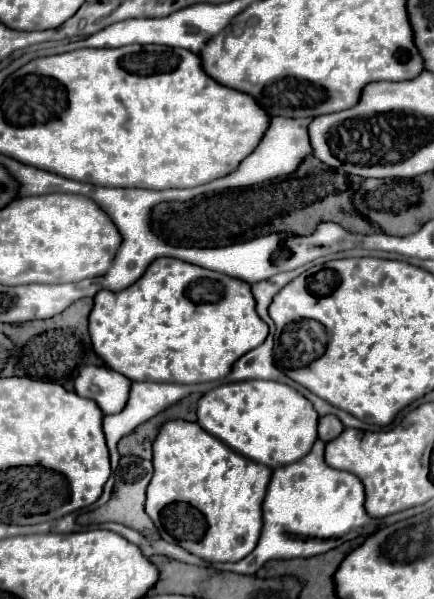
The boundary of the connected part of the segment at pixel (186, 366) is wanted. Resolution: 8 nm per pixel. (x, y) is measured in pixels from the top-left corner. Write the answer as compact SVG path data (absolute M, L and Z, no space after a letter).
M156 258L144 276L120 292L100 290L90 312L90 336L96 354L116 372L132 382L212 382L224 378L232 364L248 350L260 346L268 336L268 326L256 314L250 286L226 274L218 274L196 264L174 258Z

